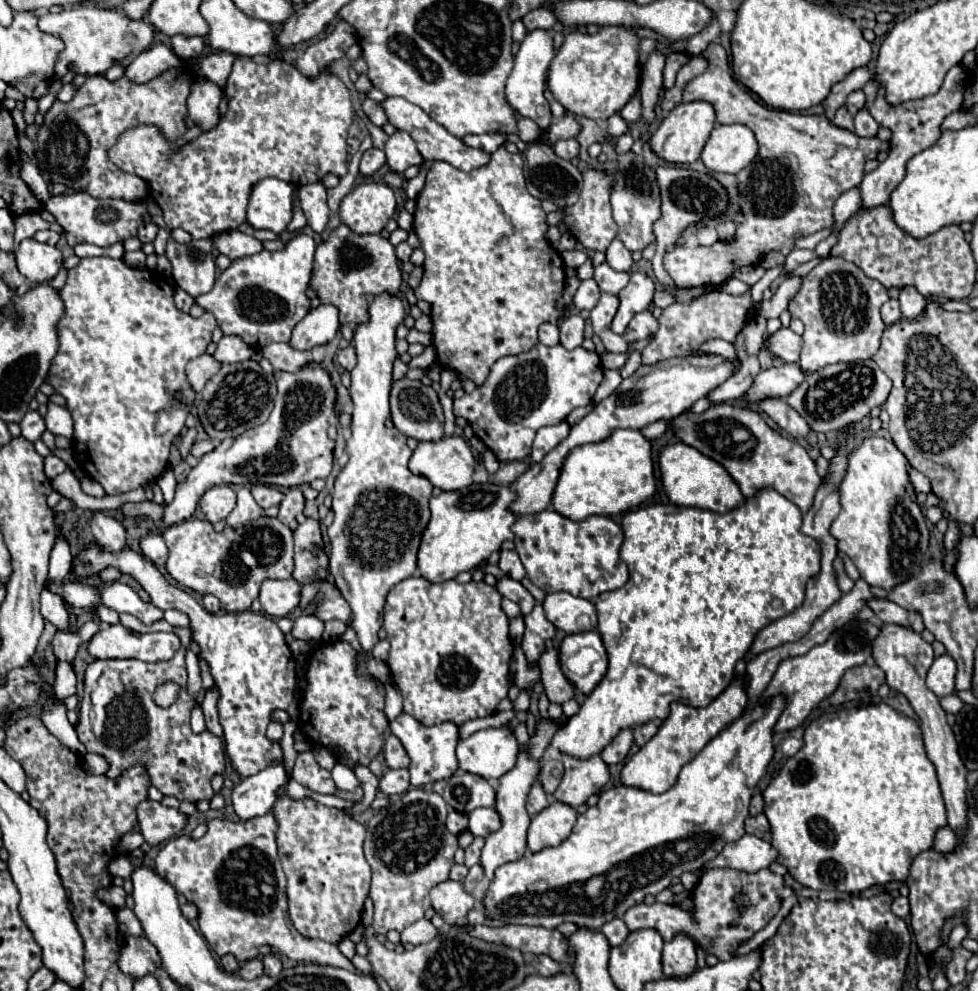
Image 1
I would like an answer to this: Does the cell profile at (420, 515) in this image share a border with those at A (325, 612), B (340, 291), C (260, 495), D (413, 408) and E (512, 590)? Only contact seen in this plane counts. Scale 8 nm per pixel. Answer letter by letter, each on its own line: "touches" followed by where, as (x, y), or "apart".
A: touches (348, 605)
B: touches (371, 301)
C: apart
D: touches (389, 396)
E: apart

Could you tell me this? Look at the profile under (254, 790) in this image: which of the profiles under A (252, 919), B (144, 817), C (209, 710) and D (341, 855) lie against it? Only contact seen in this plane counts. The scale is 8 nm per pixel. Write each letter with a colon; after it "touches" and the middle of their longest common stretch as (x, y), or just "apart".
A: touches (254, 817)
B: apart
C: apart
D: touches (274, 803)

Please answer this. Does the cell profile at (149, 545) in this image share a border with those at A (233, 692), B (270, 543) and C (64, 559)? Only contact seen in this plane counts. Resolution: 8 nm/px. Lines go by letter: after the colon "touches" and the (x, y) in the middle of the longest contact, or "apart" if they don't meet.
A: touches (150, 560)
B: touches (167, 549)
C: apart

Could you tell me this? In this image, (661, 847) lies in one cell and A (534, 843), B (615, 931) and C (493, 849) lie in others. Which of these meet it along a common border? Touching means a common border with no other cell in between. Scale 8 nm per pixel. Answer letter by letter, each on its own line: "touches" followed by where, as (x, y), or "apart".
A: touches (559, 843)
B: touches (608, 921)
C: touches (505, 863)

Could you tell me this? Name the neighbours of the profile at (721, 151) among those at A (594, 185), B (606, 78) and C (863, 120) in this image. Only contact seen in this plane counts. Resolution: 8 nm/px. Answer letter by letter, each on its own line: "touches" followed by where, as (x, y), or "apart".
A: apart
B: apart
C: apart

